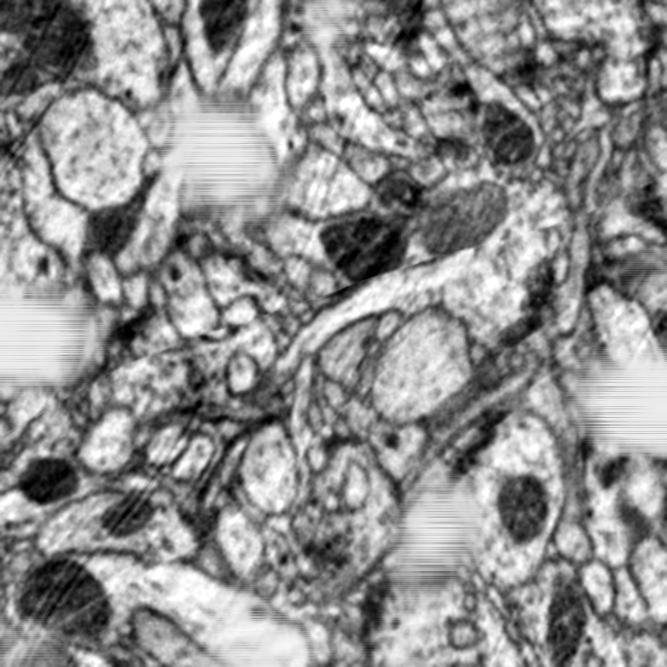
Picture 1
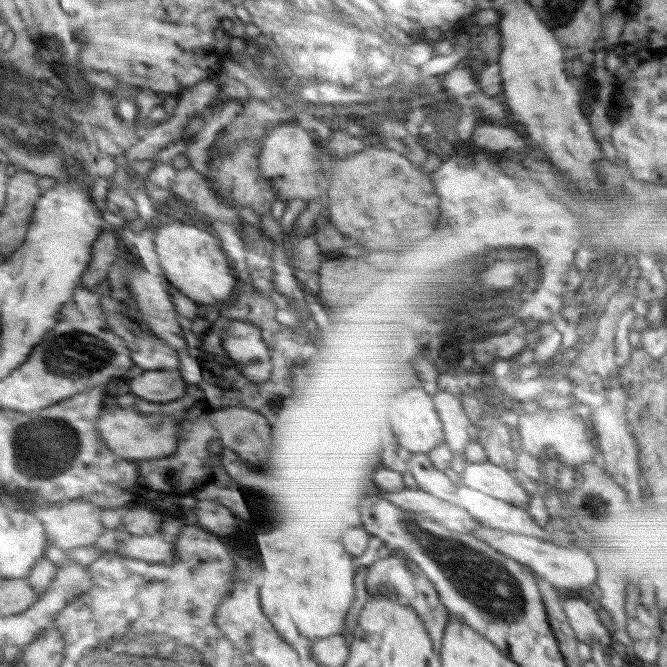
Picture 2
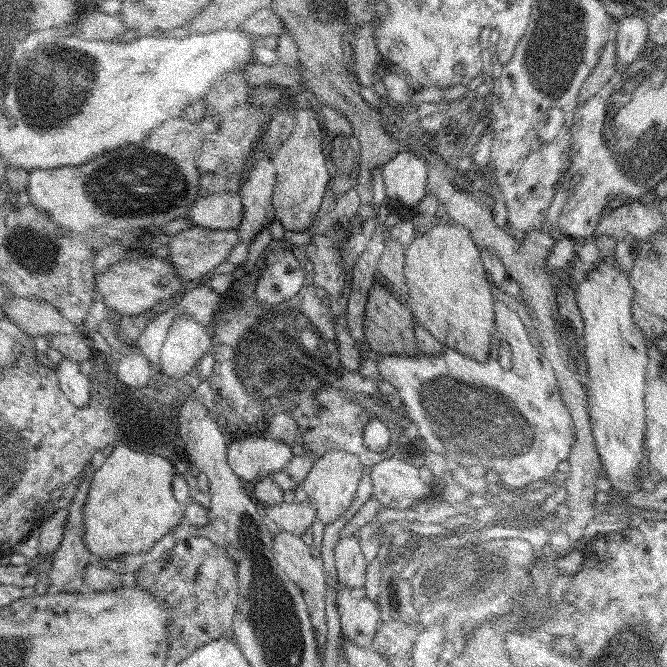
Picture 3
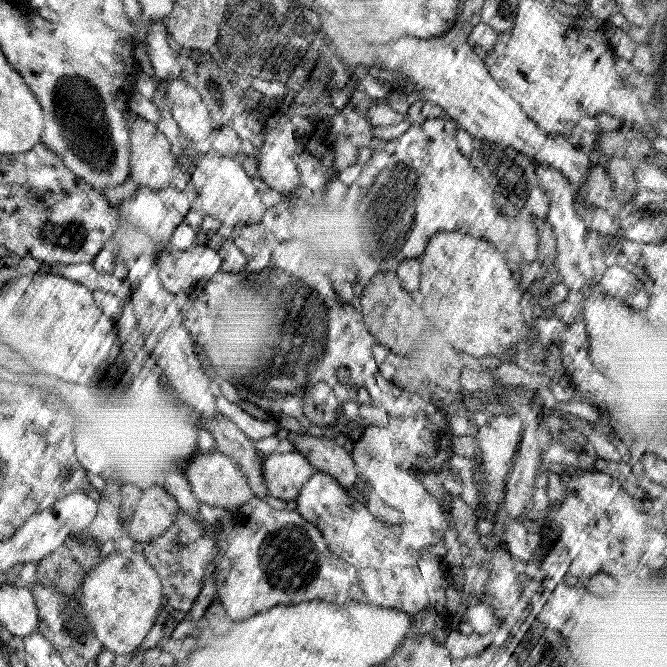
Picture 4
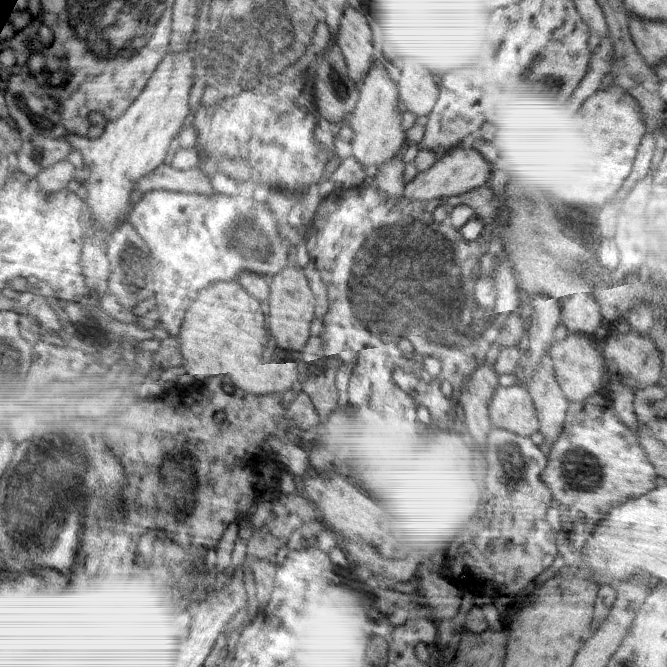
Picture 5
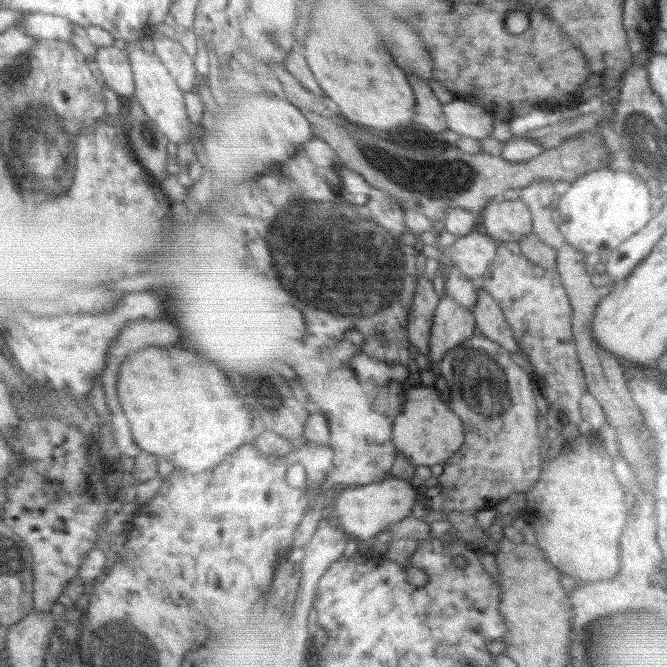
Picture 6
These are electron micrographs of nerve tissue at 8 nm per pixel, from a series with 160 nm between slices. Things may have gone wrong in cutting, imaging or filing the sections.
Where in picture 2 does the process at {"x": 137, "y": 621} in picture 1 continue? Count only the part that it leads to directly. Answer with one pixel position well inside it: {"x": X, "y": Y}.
{"x": 9, "y": 230}

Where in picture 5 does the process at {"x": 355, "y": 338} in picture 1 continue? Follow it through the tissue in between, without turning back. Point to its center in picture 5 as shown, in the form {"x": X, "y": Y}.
{"x": 292, "y": 308}

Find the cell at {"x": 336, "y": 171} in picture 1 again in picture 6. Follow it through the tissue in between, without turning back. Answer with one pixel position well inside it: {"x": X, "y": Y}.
{"x": 153, "y": 86}

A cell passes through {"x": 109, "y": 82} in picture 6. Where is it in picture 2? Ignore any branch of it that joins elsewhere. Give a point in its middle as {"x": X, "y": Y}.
{"x": 494, "y": 481}

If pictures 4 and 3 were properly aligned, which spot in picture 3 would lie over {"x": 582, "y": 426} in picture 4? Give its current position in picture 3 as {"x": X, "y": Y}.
{"x": 473, "y": 124}

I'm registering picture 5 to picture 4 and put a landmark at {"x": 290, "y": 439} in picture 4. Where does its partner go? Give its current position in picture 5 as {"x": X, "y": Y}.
{"x": 497, "y": 385}

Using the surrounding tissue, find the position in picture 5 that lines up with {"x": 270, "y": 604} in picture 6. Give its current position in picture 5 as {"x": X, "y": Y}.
{"x": 249, "y": 537}

